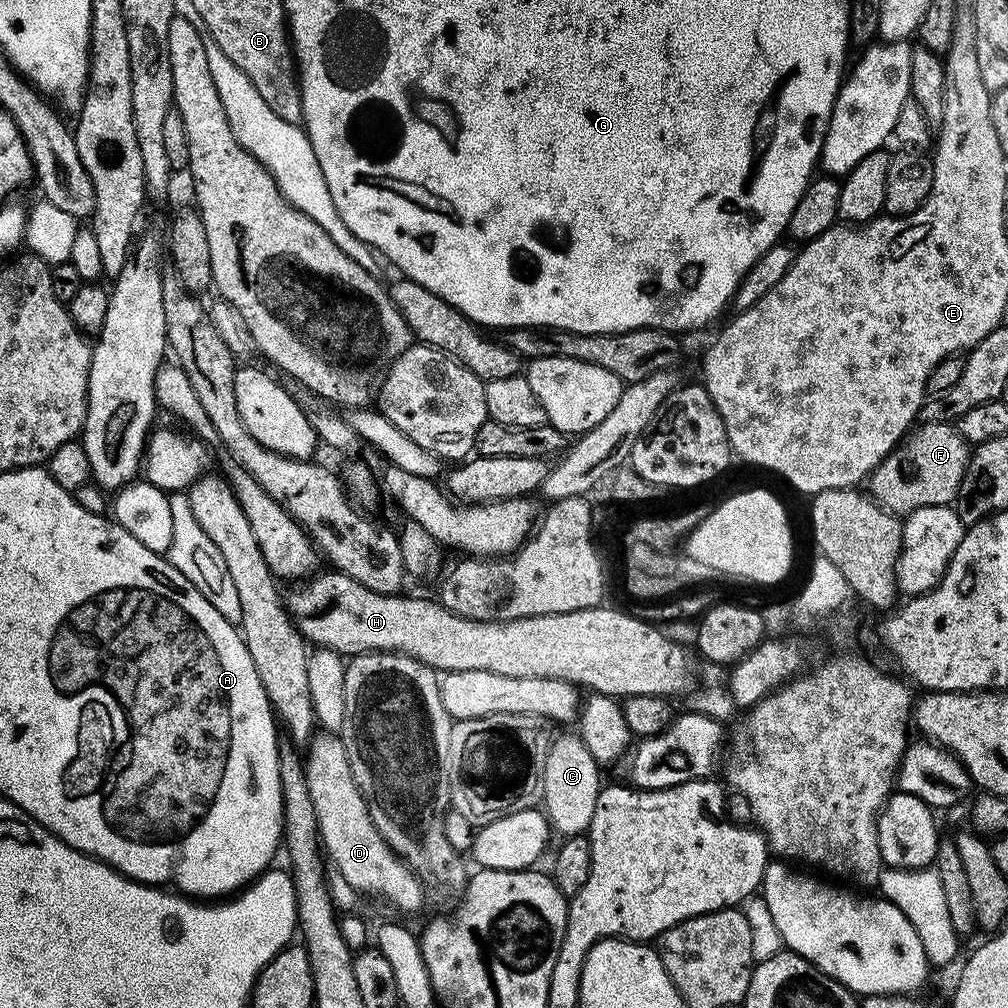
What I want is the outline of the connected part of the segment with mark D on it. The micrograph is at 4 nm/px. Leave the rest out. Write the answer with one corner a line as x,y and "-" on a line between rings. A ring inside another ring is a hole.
316,734
313,735
308,750
309,752
306,752
306,782
310,786
310,798
314,801
314,812
318,814
320,843
331,867
333,864
340,871
341,878
350,887
357,888
360,892
377,892
378,895
385,896
394,907
401,908
404,912
418,911
424,904
426,889
416,873
393,852
392,847
382,838
382,834
378,834
370,818
368,804
354,782
354,774
350,774
350,762
344,749
344,740
336,734

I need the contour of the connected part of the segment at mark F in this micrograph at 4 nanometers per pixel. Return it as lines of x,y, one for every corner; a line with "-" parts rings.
921,423
872,471
867,491
887,512
910,514
922,506
951,505
966,474
970,445
952,424

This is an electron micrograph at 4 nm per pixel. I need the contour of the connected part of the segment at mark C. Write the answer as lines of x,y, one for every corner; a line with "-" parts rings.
575,733
557,735
547,754
546,769
543,770
542,806
551,827
562,836
583,835
593,820
598,794
602,787
600,765
586,750
579,735

